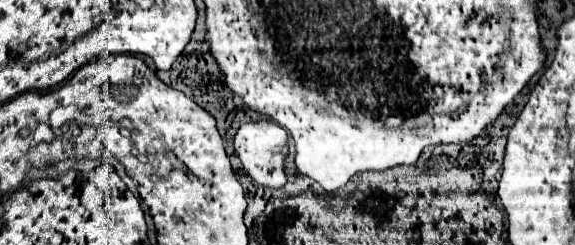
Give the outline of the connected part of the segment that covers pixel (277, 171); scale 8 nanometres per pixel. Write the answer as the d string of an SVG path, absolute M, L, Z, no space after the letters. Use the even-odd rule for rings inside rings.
M261 114L261 119L256 122L250 122L250 124L244 124L236 138L234 138L234 148L236 148L236 154L240 156L242 164L244 164L244 170L246 174L256 180L258 184L262 186L272 186L272 188L282 188L290 177L287 177L285 168L288 156L294 149L294 140L290 137L288 132L278 124L274 124L265 115Z

